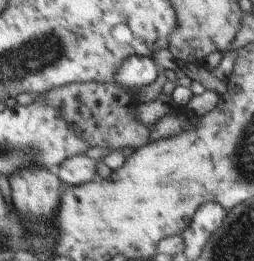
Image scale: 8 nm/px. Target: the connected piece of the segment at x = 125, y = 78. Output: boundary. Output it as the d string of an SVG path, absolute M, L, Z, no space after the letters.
M129 56L114 76L114 82L128 89L140 89L156 80L158 68L149 56Z

